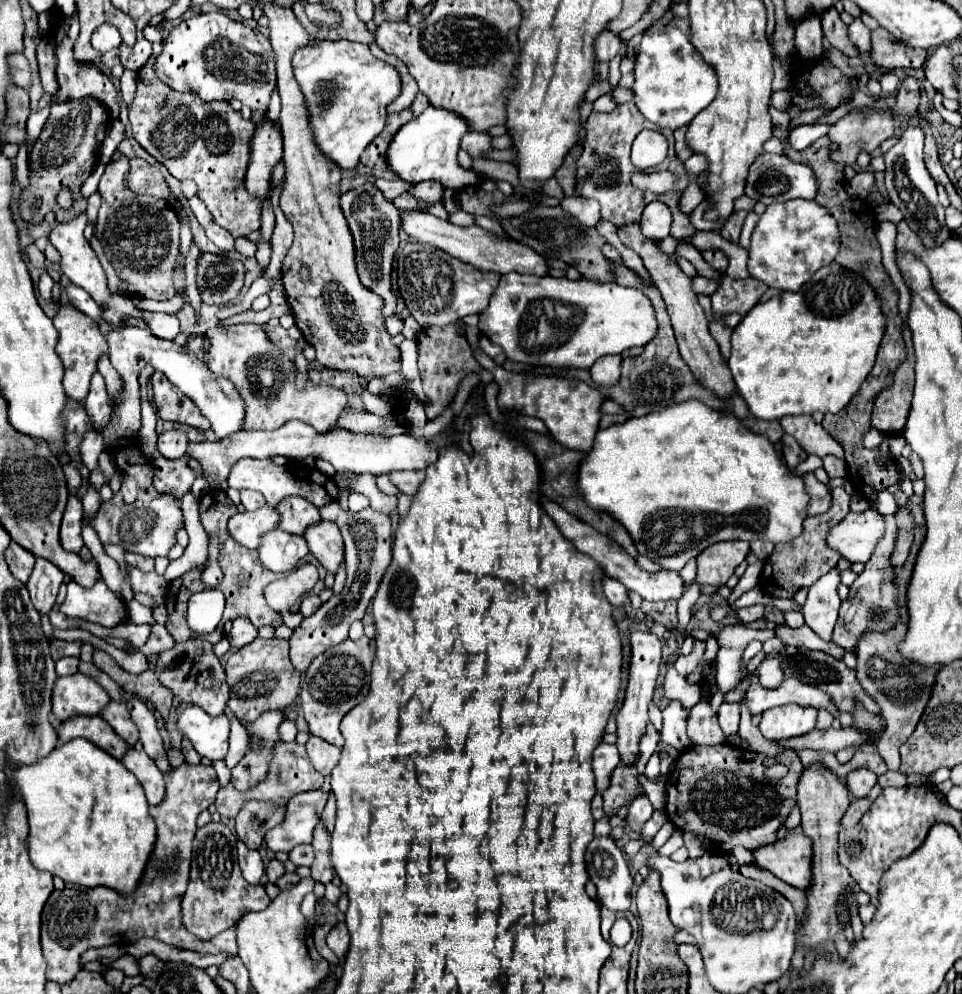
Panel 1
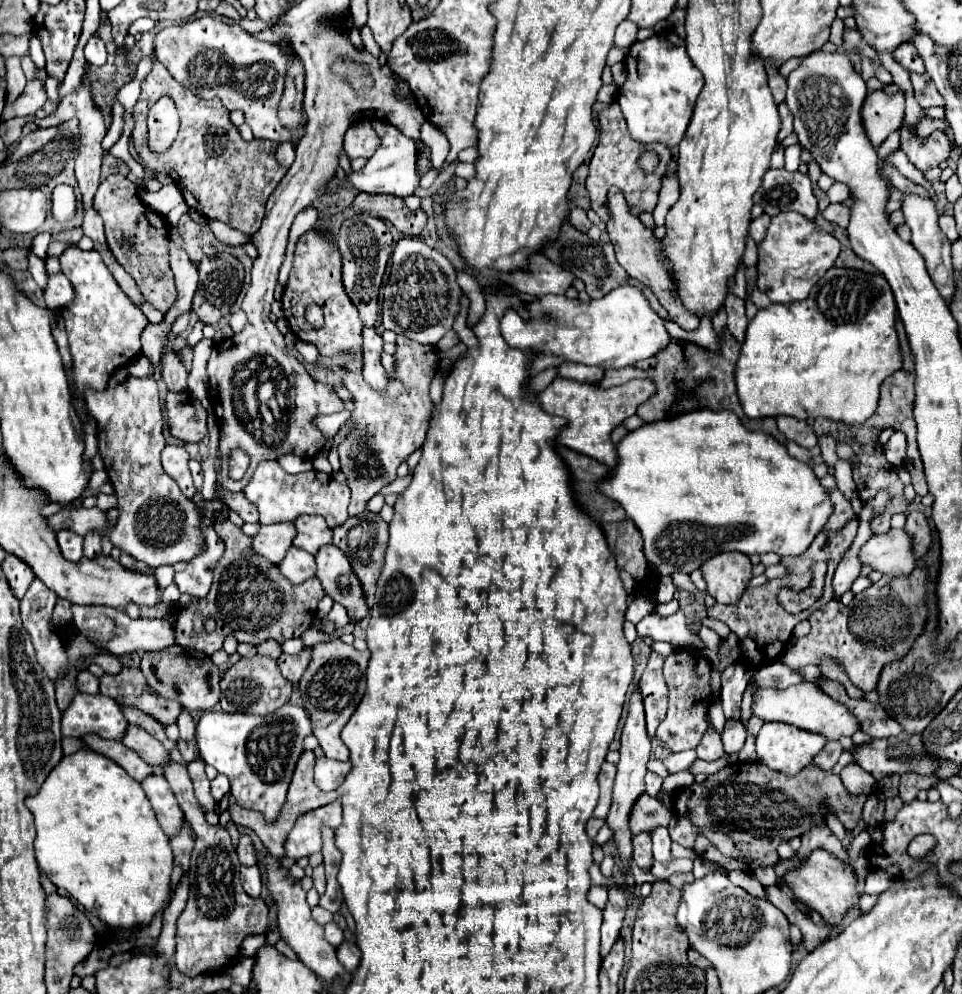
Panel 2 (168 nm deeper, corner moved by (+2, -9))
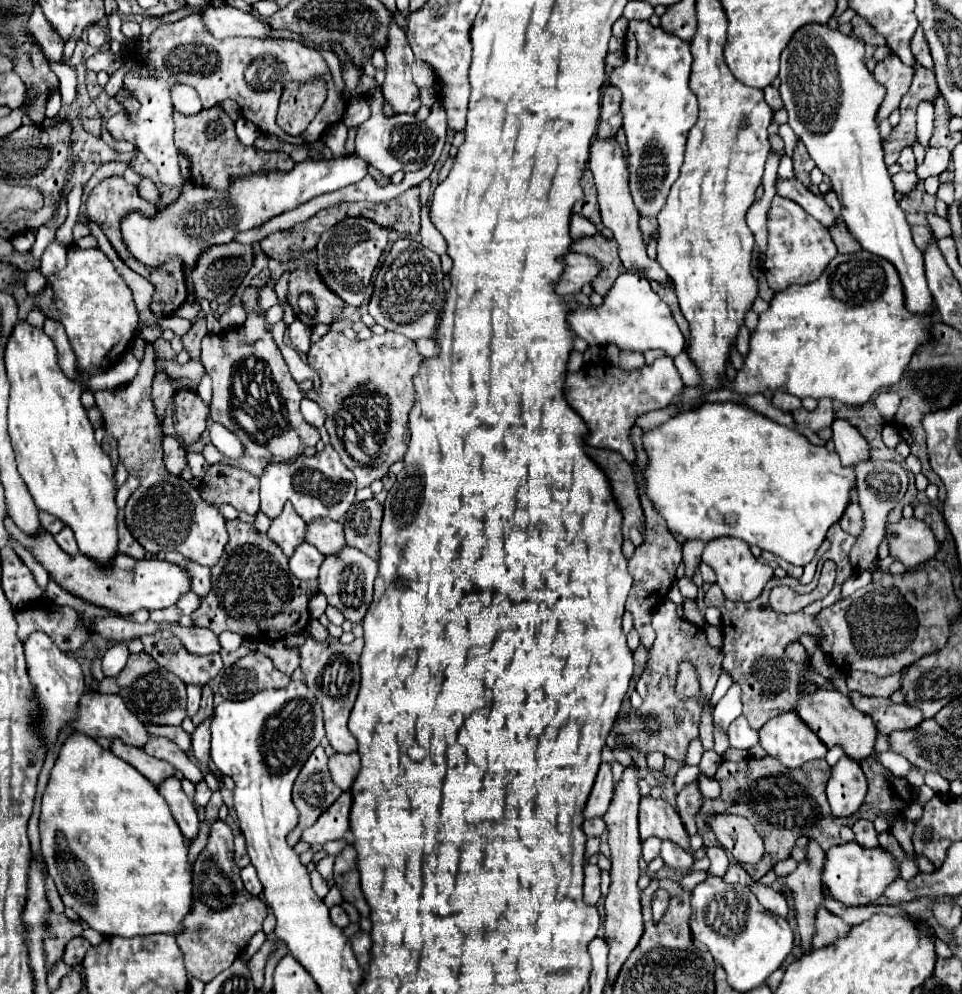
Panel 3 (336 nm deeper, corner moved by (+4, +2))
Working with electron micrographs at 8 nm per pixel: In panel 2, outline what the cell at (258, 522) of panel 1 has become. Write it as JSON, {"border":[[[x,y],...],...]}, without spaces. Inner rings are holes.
{"border":[[[281,522],[271,526],[261,526],[259,534],[253,538],[253,548],[259,556],[265,556],[273,564],[279,564],[287,550],[293,544],[293,538],[297,536],[293,522]]]}

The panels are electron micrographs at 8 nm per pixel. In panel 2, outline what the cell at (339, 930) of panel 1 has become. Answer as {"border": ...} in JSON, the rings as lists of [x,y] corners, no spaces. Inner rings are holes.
{"border":[[[343,942],[341,946],[337,946],[337,958],[339,962],[345,966],[347,972],[355,972],[361,960],[361,950],[357,948],[355,942]]]}

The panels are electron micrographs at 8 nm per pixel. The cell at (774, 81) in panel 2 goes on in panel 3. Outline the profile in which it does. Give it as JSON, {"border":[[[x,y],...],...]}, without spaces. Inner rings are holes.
{"border":[[[767,85],[765,89],[765,101],[771,105],[773,111],[777,111],[779,107],[783,107],[783,101],[781,101],[781,95],[779,95],[779,89],[775,85]]]}

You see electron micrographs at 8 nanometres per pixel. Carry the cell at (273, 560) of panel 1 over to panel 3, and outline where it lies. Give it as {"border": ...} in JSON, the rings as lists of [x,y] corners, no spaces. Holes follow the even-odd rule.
{"border":[[[303,543],[289,557],[289,569],[299,579],[315,579],[319,573],[319,565],[323,563],[323,553],[319,553],[313,545]]]}

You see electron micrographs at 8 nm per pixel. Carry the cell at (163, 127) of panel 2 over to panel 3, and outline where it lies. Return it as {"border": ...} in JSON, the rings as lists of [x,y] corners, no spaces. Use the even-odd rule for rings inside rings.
{"border":[[[191,13],[175,23],[159,25],[151,33],[149,45],[153,67],[143,67],[143,73],[135,73],[135,69],[131,69],[131,73],[127,73],[123,79],[127,89],[131,89],[141,103],[135,123],[127,115],[115,115],[113,119],[107,121],[107,131],[115,139],[135,143],[135,147],[157,167],[159,181],[169,189],[177,191],[177,195],[183,193],[187,179],[183,179],[181,175],[177,147],[173,145],[174,107],[171,103],[170,89],[175,83],[195,87],[203,107],[213,107],[219,101],[233,99],[241,107],[241,115],[253,121],[259,127],[259,131],[275,135],[277,139],[287,143],[303,143],[303,145],[317,143],[323,131],[329,127],[329,119],[331,123],[337,123],[345,113],[345,101],[341,101],[341,97],[335,91],[325,59],[321,57],[319,51],[309,49],[297,41],[275,37],[271,39],[231,37],[217,41],[215,37],[211,37],[211,33],[207,33],[207,27],[203,25],[203,15]],[[313,79],[323,79],[327,83],[327,99],[321,111],[309,123],[309,127],[299,137],[291,137],[285,131],[281,131],[275,123],[281,93],[285,89],[285,83],[289,81],[313,81]]]}

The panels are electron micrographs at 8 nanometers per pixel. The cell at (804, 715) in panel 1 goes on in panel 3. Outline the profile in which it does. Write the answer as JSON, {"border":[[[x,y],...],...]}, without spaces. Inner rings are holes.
{"border":[[[791,711],[767,721],[759,729],[759,743],[767,755],[779,759],[789,769],[797,769],[811,759],[821,759],[827,753],[823,741]]]}

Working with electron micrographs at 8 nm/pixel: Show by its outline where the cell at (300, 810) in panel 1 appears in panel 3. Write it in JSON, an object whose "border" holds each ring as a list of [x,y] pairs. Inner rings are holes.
{"border":[[[343,791],[339,795],[339,801],[315,821],[315,825],[303,829],[301,841],[309,845],[323,845],[325,841],[331,839],[343,839],[349,831],[349,809],[351,809],[351,793]]]}

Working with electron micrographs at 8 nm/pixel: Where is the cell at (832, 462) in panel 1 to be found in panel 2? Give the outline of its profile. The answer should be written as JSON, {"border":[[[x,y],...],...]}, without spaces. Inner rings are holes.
{"border":[[[825,434],[825,436],[819,436],[819,446],[821,446],[821,456],[825,460],[827,466],[835,466],[837,462],[837,454],[835,454],[835,438]]]}

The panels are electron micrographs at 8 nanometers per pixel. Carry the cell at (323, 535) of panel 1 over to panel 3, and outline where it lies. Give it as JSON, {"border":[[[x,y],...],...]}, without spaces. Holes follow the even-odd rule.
{"border":[[[343,547],[339,553],[327,555],[325,561],[321,563],[319,591],[327,597],[329,605],[337,607],[345,615],[345,619],[349,619],[351,623],[359,623],[365,617],[365,611],[371,603],[375,577],[377,577],[377,563],[373,559],[369,559],[359,549]]]}

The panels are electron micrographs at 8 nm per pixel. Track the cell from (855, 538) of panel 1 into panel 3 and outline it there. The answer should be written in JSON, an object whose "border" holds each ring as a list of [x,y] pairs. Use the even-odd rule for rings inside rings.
{"border":[[[917,517],[901,519],[895,525],[889,523],[885,529],[885,539],[889,543],[889,555],[903,563],[907,569],[927,561],[939,549],[939,543],[933,537],[929,525]]]}

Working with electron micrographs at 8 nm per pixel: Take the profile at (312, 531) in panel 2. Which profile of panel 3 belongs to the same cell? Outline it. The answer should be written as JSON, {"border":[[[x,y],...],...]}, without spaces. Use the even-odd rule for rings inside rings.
{"border":[[[319,519],[319,521],[309,521],[307,523],[307,543],[317,547],[323,555],[337,553],[345,547],[345,537],[343,537],[343,525],[331,519]]]}

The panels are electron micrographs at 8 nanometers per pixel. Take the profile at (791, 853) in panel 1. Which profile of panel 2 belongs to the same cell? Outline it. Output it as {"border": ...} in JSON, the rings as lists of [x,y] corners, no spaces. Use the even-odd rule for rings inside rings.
{"border":[[[825,850],[811,852],[811,856],[793,872],[785,876],[785,882],[795,892],[795,896],[809,908],[821,914],[825,922],[831,926],[839,926],[841,920],[847,916],[851,908],[859,902],[859,890],[857,890],[857,874],[849,864],[843,864],[839,858]]]}

